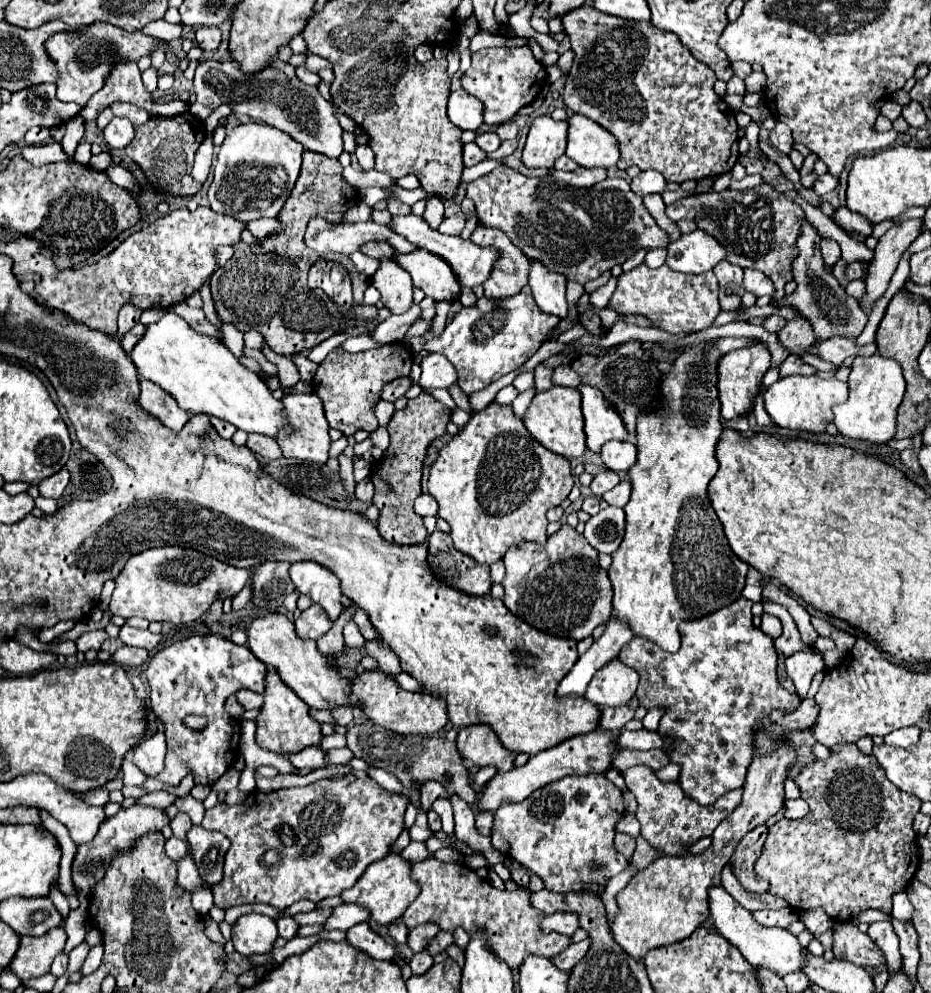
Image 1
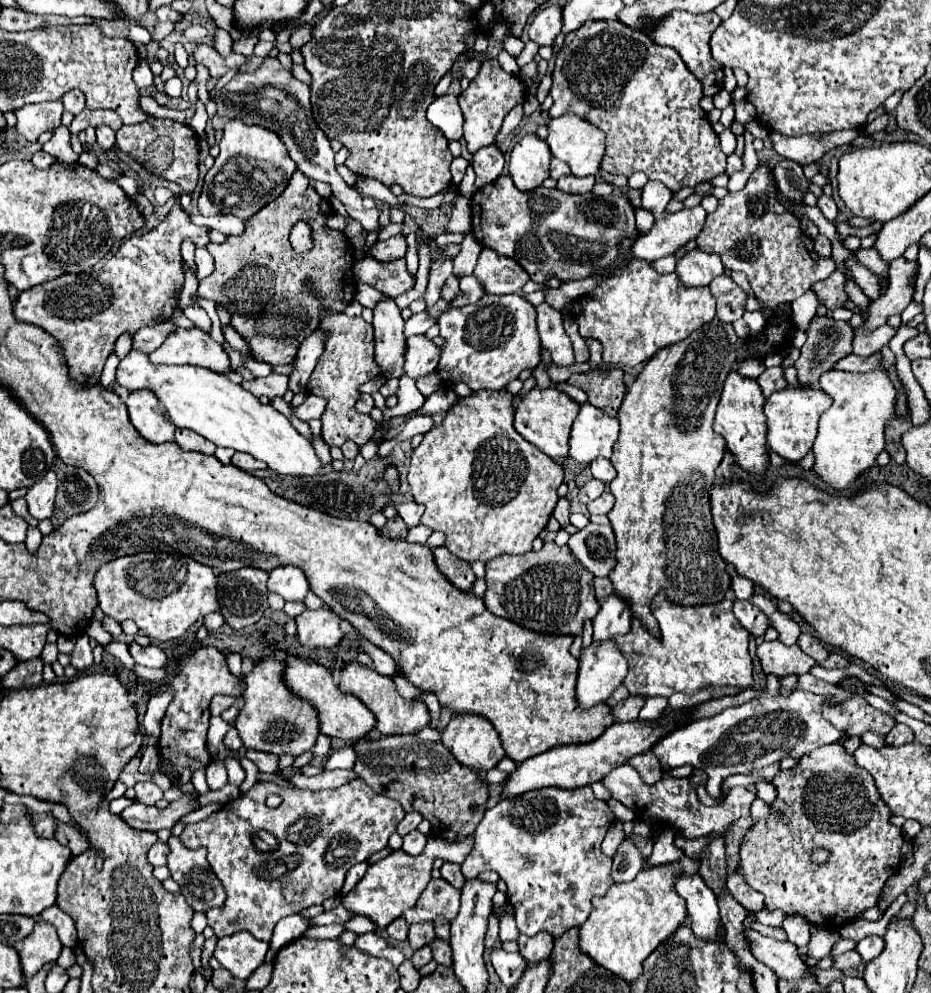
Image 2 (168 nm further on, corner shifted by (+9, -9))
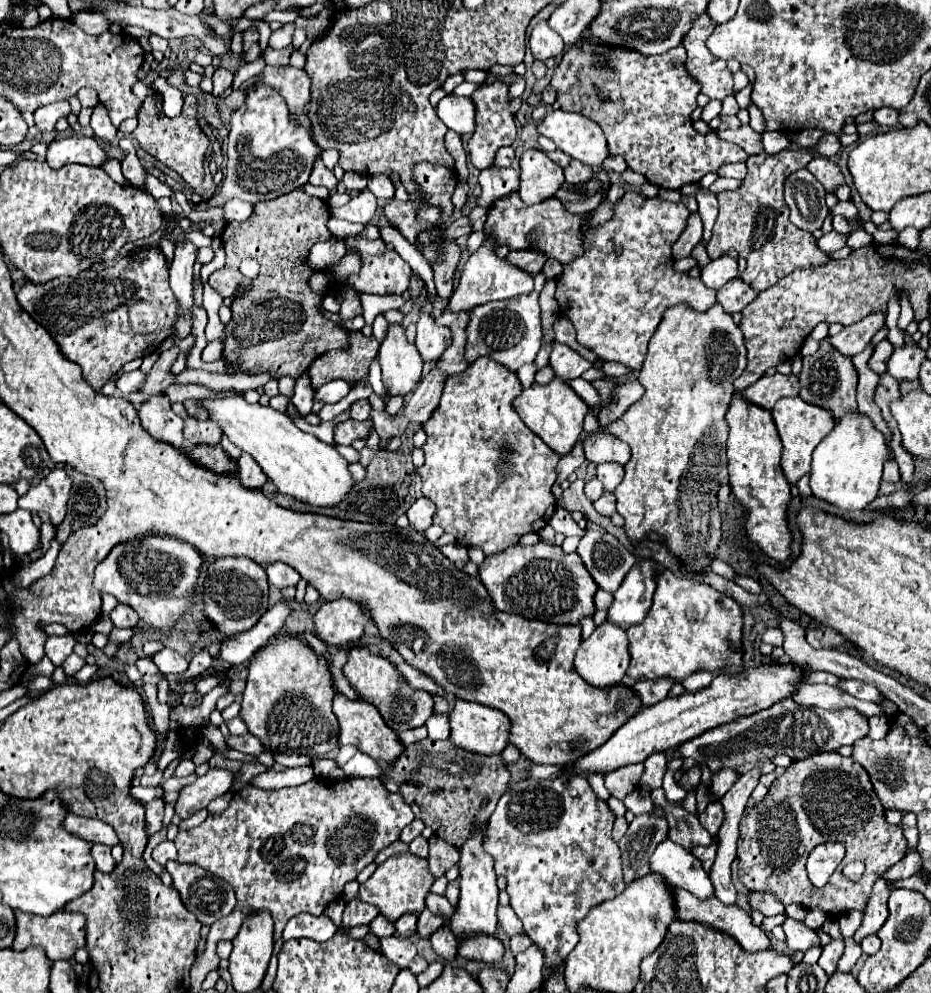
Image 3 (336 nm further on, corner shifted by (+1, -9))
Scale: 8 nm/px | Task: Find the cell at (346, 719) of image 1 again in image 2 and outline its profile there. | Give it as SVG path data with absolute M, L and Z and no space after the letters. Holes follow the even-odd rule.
M319 733L317 741L311 749L314 757L328 754L331 747L331 741L332 739L330 737Z

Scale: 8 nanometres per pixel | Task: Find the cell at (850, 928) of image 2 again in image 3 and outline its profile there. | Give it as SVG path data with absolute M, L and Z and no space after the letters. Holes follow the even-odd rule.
M848 938L846 940L846 950L844 950L844 956L840 958L838 962L838 970L840 972L850 972L850 968L856 964L856 960L860 958L862 950L858 944L854 944L854 938Z

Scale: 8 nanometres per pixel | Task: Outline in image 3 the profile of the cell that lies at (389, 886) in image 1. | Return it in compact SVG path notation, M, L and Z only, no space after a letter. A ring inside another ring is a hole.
M410 852L390 856L384 864L380 864L374 874L360 886L358 898L362 902L368 902L380 910L382 916L386 916L390 922L396 922L400 916L408 912L422 912L424 910L424 898L430 892L430 886L434 882L434 876L428 870L428 862L424 858L418 858Z

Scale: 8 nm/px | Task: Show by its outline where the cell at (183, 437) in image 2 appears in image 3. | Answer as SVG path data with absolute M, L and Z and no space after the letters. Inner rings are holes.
M192 418L192 424L184 424L184 440L186 444L218 444L222 436L222 430L214 426L210 420L196 420Z

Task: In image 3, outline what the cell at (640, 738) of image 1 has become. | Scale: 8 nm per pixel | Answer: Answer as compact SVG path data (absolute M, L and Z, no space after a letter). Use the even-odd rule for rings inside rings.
M790 696L778 704L760 710L752 716L738 718L730 724L718 726L688 740L680 746L682 758L694 758L698 764L706 764L712 772L722 766L738 768L740 764L764 762L774 754L786 754L792 760L802 760L820 752L836 752L840 746L854 744L868 734L868 718L858 710L822 710L816 706L796 704Z

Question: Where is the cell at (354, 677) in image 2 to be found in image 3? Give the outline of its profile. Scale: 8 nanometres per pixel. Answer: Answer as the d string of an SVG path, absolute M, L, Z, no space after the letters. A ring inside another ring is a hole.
M352 646L350 648L348 662L344 664L342 672L344 672L346 680L350 682L350 686L360 694L360 698L378 708L384 722L394 732L404 732L404 730L410 730L410 728L418 728L432 716L432 708L434 708L432 696L424 690L410 688L408 682L402 678L402 674L396 670L396 666L388 658L372 654L364 646Z

